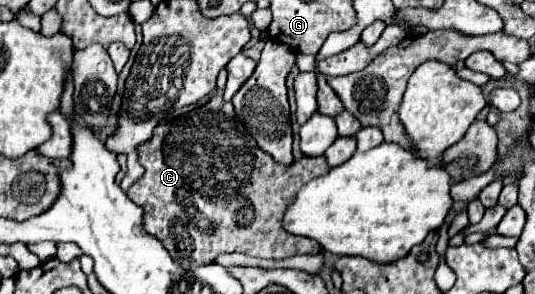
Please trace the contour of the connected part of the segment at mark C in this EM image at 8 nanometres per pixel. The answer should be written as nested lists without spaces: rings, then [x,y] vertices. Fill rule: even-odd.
[[[221,94],[199,108],[193,108],[179,118],[159,124],[153,138],[139,146],[139,158],[145,174],[127,190],[127,196],[143,208],[143,228],[155,236],[171,254],[171,258],[187,268],[213,262],[219,254],[241,252],[257,258],[291,258],[297,254],[319,254],[321,246],[309,238],[289,236],[281,228],[283,210],[295,200],[299,186],[305,186],[311,178],[325,176],[329,172],[325,156],[295,160],[289,166],[281,166],[267,152],[263,152],[255,138],[245,130],[243,122],[235,116],[233,104],[225,102]]]

